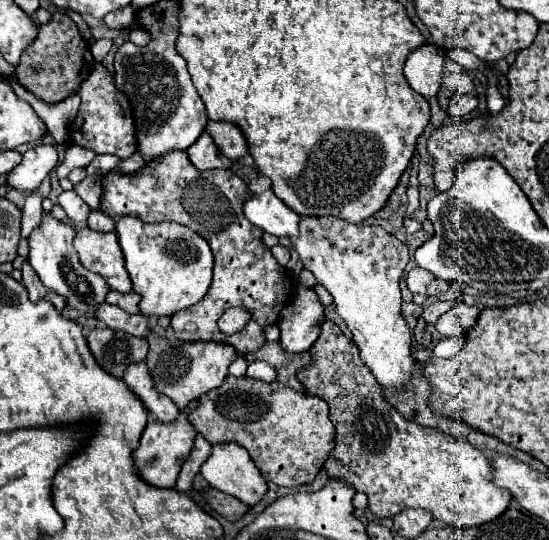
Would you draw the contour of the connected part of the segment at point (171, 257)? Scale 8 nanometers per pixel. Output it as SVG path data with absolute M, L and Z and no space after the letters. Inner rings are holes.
M135 217L117 219L117 235L125 255L125 267L133 281L133 291L141 295L139 311L145 317L171 317L177 311L187 309L205 297L213 275L213 253L201 235L179 223L143 223Z

